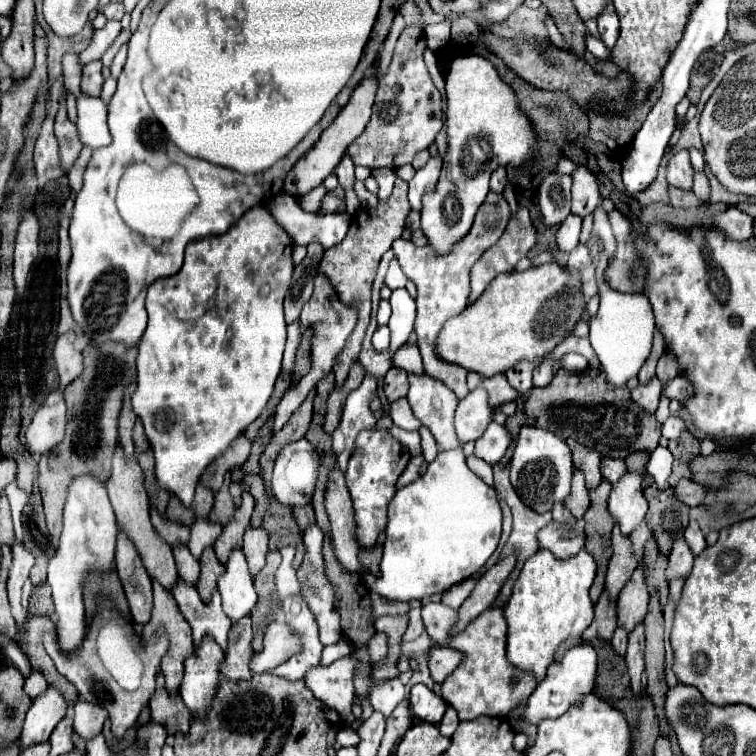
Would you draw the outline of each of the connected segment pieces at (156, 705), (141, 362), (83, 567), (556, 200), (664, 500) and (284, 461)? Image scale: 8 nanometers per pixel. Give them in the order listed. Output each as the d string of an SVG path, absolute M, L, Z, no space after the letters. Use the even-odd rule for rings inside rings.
M158 673L158 679L156 679L156 691L154 691L154 699L150 699L150 711L152 711L152 719L156 723L162 723L168 729L168 735L188 733L190 711L186 711L186 705L182 703L180 693L170 695L166 691L162 673Z
M258 203L250 211L246 211L246 215L242 215L242 219L238 219L238 223L234 223L234 227L230 227L230 231L226 231L222 235L210 235L210 237L190 241L186 247L186 259L184 259L182 269L176 275L158 279L148 287L148 295L146 295L148 327L138 343L138 387L132 393L132 407L134 407L134 413L142 419L148 441L154 449L158 485L162 489L170 491L172 495L176 495L184 505L192 503L196 483L198 483L202 471L206 469L206 465L214 457L218 457L222 451L226 451L226 447L238 435L244 433L244 429L262 413L262 409L266 407L266 403L272 395L274 381L280 373L280 363L282 363L282 353L284 353L284 343L286 343L286 321L284 321L282 303L288 293L288 287L292 281L292 271L294 271L292 249L294 249L292 239L286 235L286 231L282 231L282 227L278 227L278 223L274 223L274 217L266 211L266 205ZM264 283L270 287L268 295L262 295L262 291L260 291L260 287Z
M78 475L76 479L72 479L64 505L64 529L60 535L60 545L48 565L48 583L52 587L60 645L66 651L76 649L82 643L86 631L84 597L82 597L84 577L88 575L88 571L108 571L114 565L116 533L118 523L110 499L106 495L104 483L94 475Z
M550 173L538 187L538 205L544 225L560 225L570 215L570 175Z
M650 485L644 489L646 499L650 503L646 521L652 529L652 535L658 541L658 547L662 555L668 555L672 549L672 543L676 537L682 537L682 531L688 525L688 505L674 499L672 487L658 489L656 485Z
M306 439L286 443L272 471L272 491L276 499L290 507L304 507L312 501L318 479L318 455Z

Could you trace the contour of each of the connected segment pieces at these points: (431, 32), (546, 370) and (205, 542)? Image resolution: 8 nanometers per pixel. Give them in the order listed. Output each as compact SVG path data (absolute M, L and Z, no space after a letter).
M440 21L440 23L434 23L434 25L426 25L424 35L426 35L426 45L432 51L438 51L438 49L446 47L448 41L450 41L450 21Z
M546 359L540 367L534 371L534 387L546 387L552 381L552 359Z
M198 517L192 523L192 533L190 533L190 541L188 541L188 547L190 547L192 555L200 557L202 551L204 551L204 547L212 545L218 539L220 531L222 531L220 523L212 523L210 519Z

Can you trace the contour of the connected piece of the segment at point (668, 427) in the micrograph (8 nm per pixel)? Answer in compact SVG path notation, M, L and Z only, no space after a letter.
M672 413L672 415L666 419L666 423L662 425L662 435L664 435L666 439L678 439L680 433L682 433L682 429L684 429L684 421L682 421L678 415Z

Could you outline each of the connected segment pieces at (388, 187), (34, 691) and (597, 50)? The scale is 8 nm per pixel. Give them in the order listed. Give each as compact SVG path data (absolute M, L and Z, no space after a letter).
M374 169L372 177L378 181L378 199L386 201L390 197L394 181L396 181L394 169Z
M32 671L30 677L24 681L24 691L26 691L32 699L36 699L40 693L44 693L46 687L48 687L48 683L46 683L46 679L44 679L44 675L42 675L40 671Z
M586 35L586 49L588 49L596 59L602 59L602 61L610 59L608 47L606 47L600 39L594 39L592 35Z

